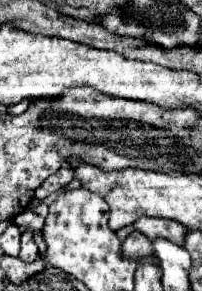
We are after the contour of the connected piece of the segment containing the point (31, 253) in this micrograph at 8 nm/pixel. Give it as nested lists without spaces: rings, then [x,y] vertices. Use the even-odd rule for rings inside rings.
[[[26,230],[26,232],[22,234],[22,250],[20,250],[20,258],[24,258],[24,262],[34,262],[38,256],[40,256],[40,252],[38,252],[38,246],[34,244],[32,232]]]

